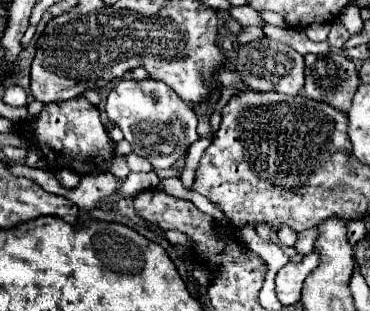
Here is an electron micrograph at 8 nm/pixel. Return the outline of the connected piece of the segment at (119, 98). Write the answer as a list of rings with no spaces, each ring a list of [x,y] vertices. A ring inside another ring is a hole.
[[[132,78],[120,80],[116,88],[108,94],[104,110],[112,124],[122,128],[124,138],[132,146],[132,152],[144,156],[152,164],[152,170],[146,174],[146,180],[132,180],[120,186],[120,196],[124,198],[144,192],[148,188],[156,188],[158,172],[172,168],[182,156],[186,156],[188,146],[200,138],[196,132],[198,116],[194,114],[194,110],[188,108],[170,86],[152,78],[144,82],[136,82]]]

